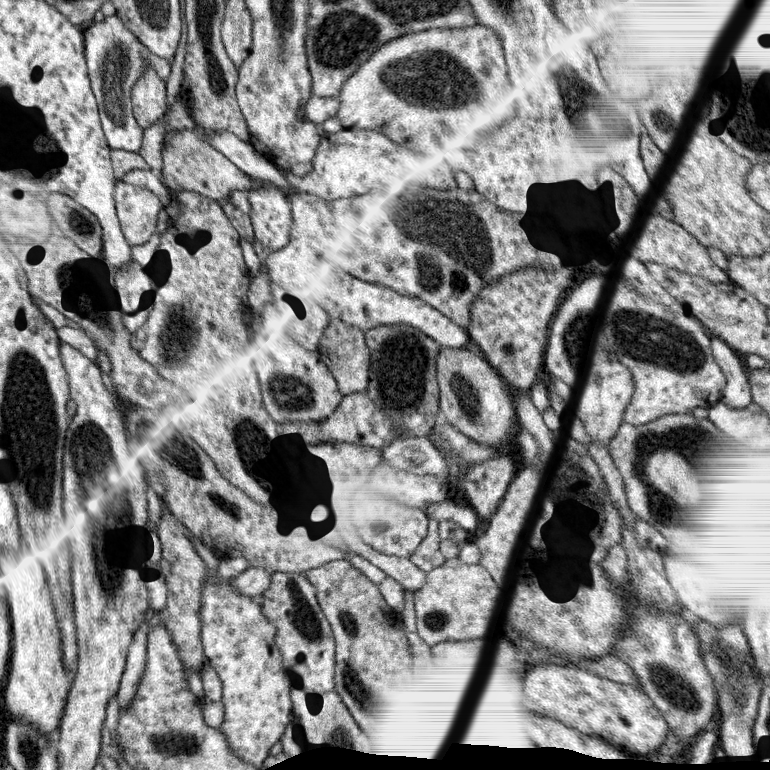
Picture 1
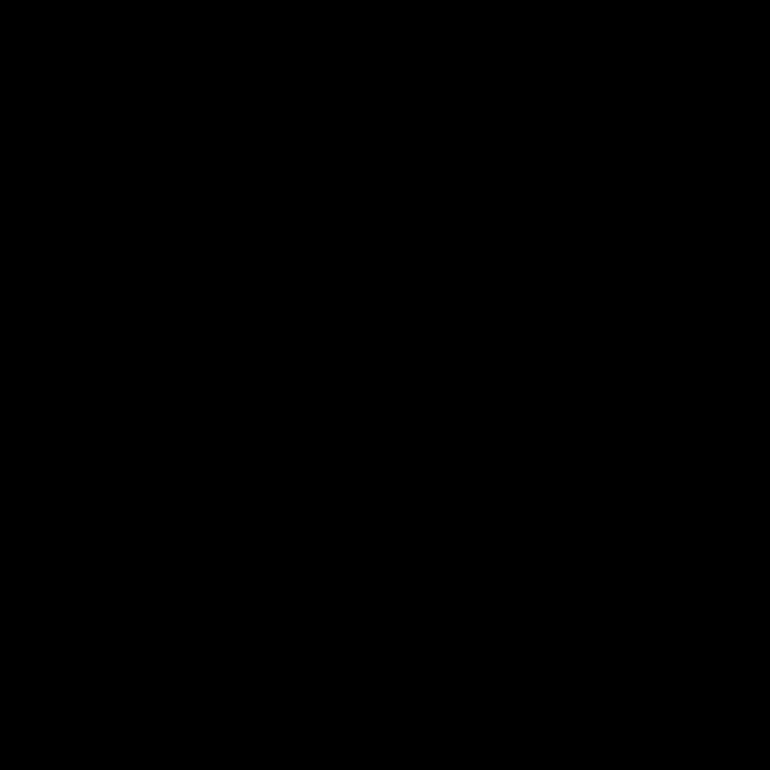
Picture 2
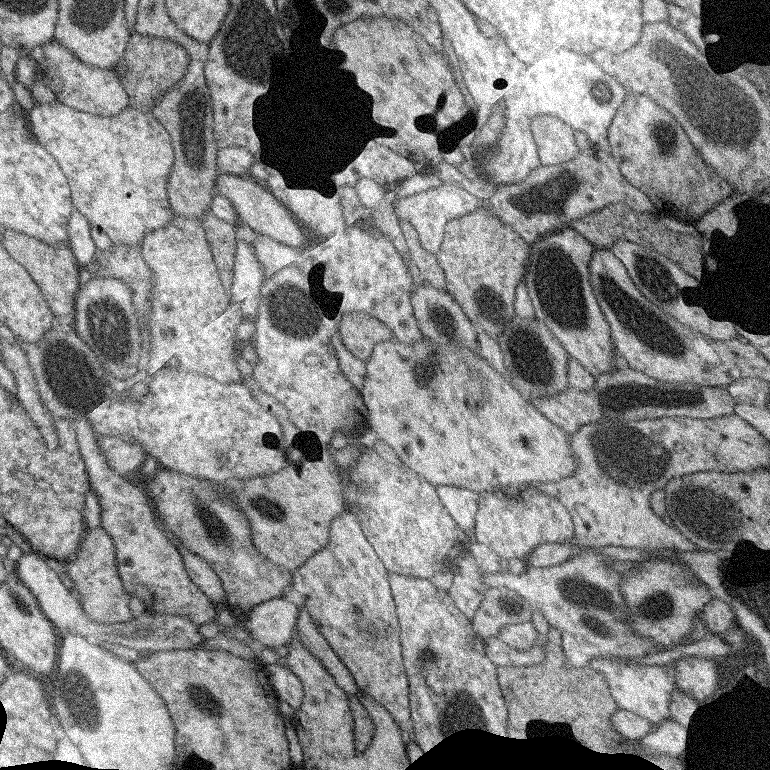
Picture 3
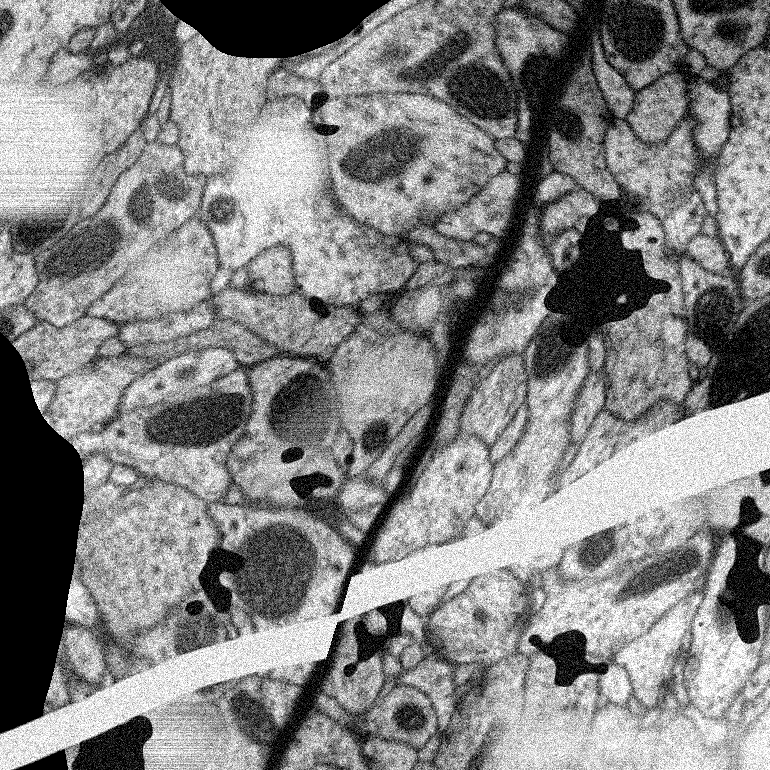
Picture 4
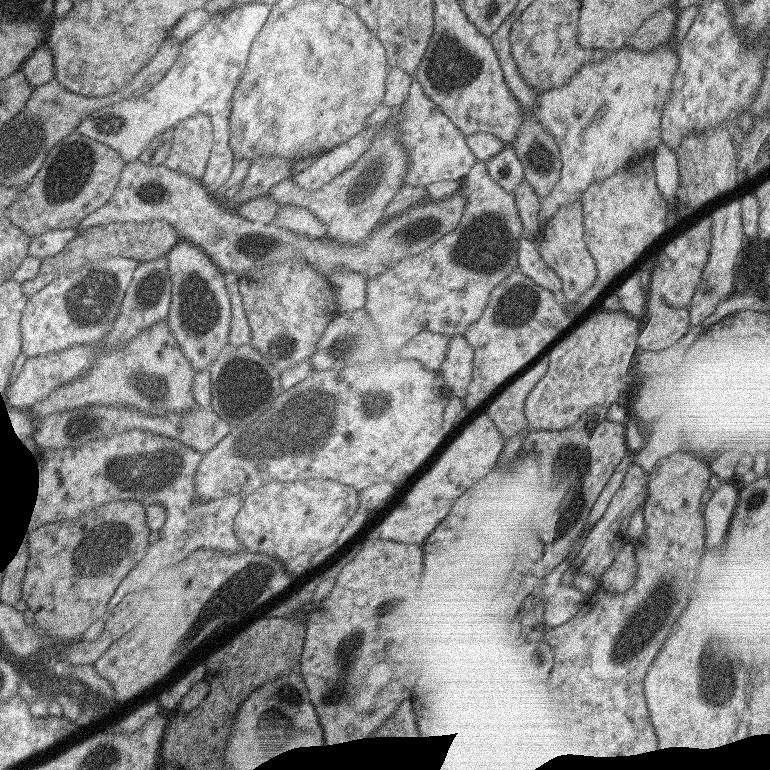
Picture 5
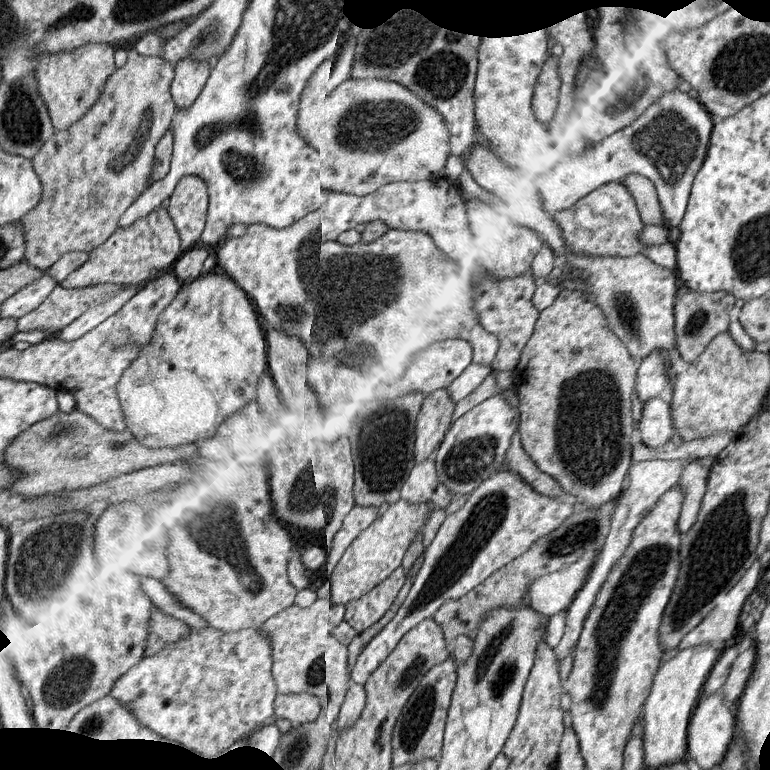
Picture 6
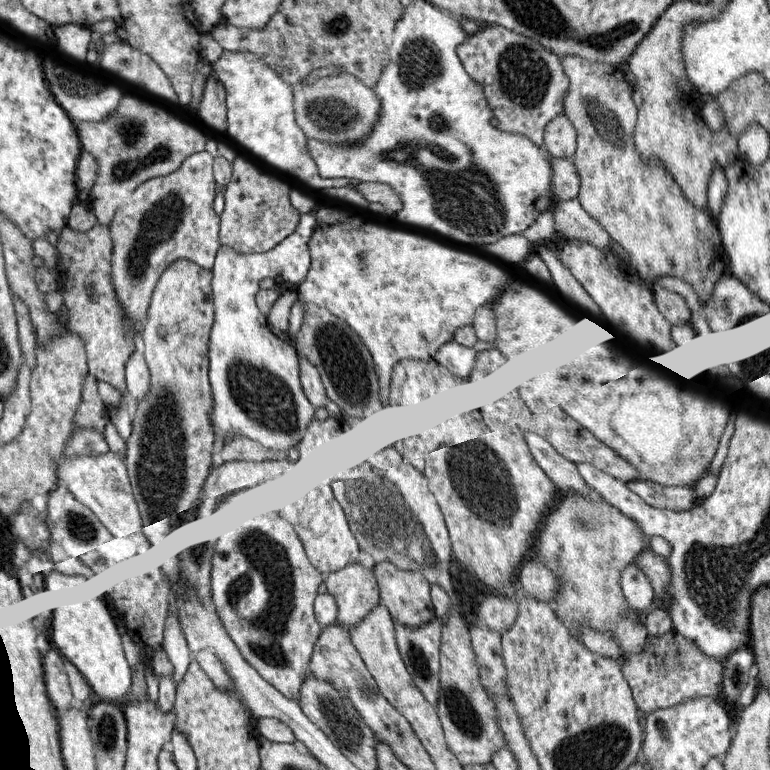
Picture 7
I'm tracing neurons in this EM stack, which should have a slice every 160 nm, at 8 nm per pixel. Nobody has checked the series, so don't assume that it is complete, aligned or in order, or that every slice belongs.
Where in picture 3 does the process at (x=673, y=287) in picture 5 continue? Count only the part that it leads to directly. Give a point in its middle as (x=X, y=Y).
(x=6, y=290)

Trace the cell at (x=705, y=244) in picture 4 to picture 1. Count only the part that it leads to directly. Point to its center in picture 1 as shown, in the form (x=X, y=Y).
(x=136, y=208)

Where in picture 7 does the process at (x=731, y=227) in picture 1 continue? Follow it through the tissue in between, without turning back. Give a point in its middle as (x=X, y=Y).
(x=643, y=210)

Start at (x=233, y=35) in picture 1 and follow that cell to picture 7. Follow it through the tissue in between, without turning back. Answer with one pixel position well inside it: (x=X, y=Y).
(x=211, y=114)

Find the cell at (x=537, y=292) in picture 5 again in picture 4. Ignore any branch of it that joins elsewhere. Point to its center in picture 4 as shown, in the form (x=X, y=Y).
(x=515, y=505)

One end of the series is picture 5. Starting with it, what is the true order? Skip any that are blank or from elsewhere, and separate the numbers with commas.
5, 3, 4, 1, 6, 7

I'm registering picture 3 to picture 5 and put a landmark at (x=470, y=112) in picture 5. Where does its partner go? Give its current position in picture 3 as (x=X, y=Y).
(x=247, y=110)

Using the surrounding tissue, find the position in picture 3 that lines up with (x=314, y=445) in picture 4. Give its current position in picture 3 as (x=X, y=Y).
(x=555, y=331)

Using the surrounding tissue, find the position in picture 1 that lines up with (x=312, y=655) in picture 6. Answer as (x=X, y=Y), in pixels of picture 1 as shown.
(x=442, y=614)

